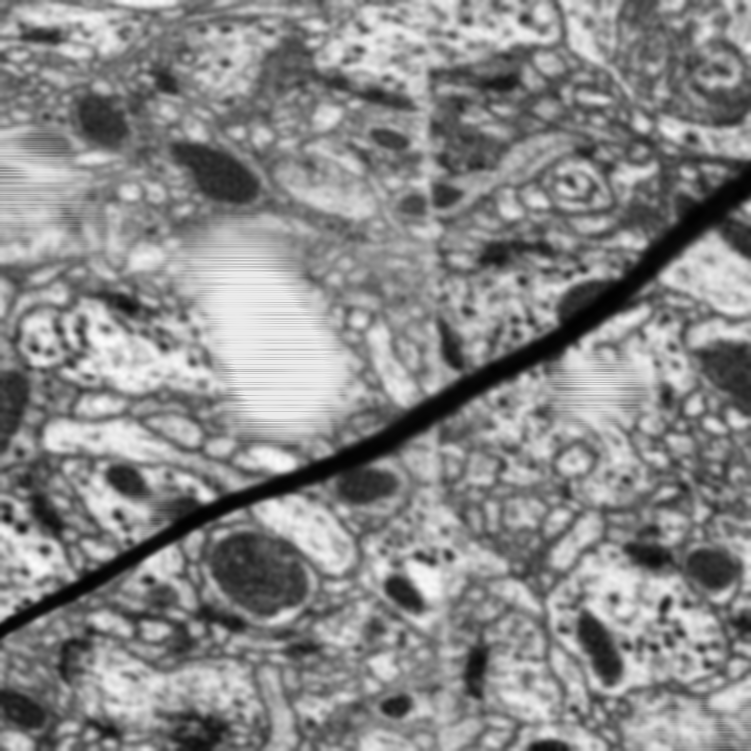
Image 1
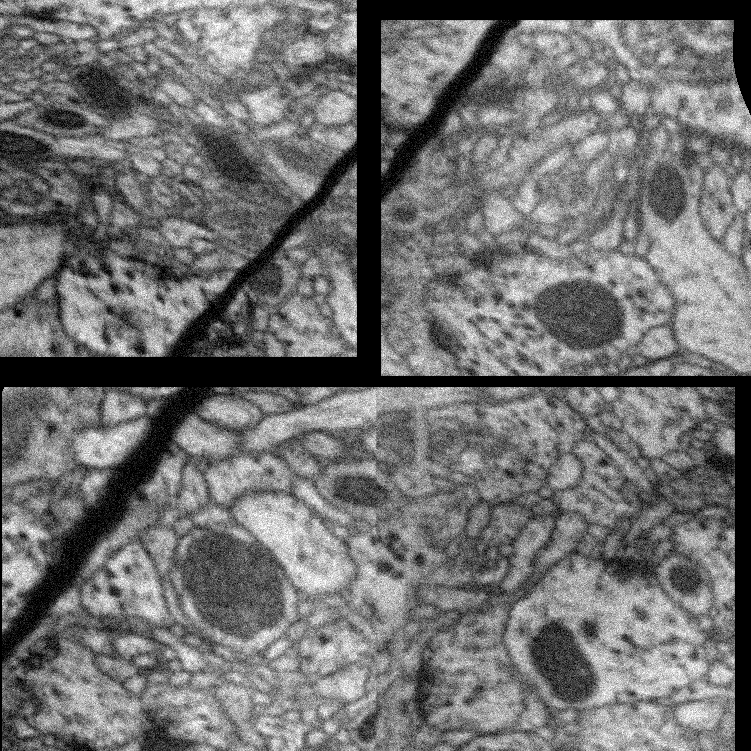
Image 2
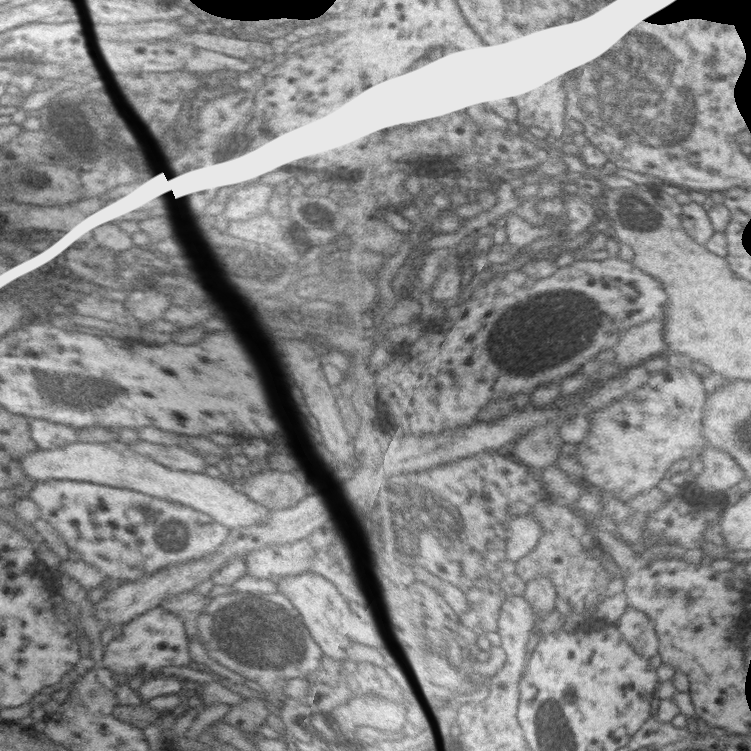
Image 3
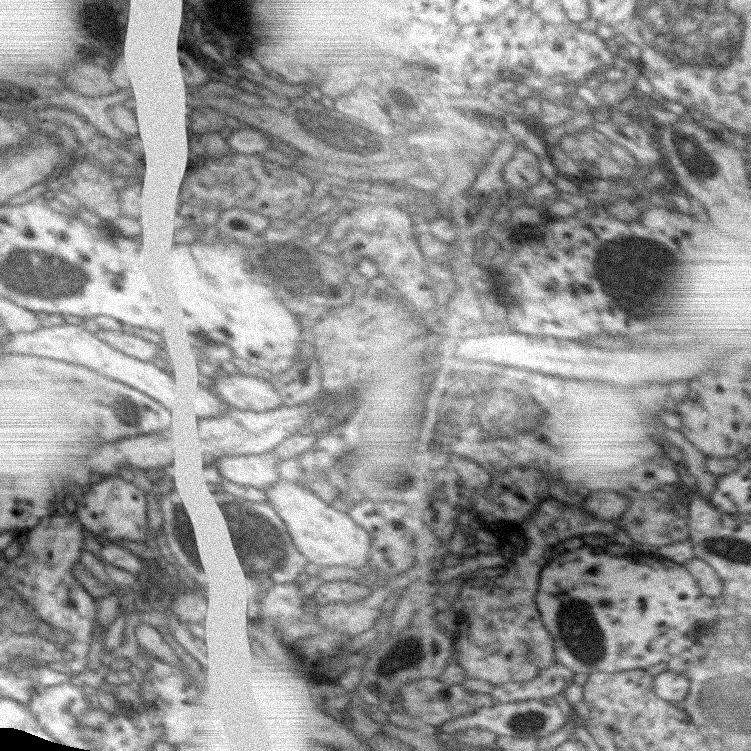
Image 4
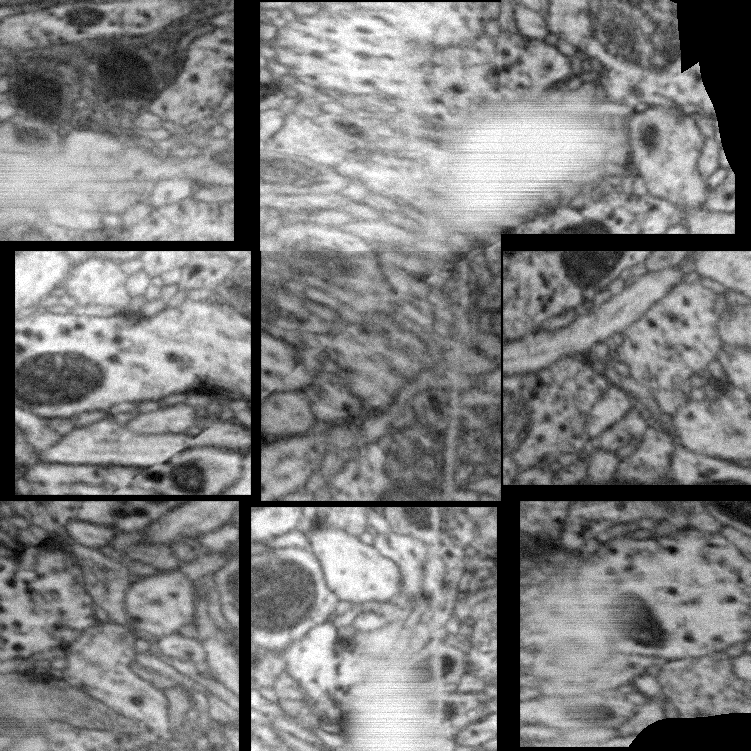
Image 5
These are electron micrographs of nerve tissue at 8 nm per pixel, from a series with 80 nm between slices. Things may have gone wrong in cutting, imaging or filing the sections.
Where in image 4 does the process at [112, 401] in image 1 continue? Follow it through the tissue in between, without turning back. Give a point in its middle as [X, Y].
[17, 319]

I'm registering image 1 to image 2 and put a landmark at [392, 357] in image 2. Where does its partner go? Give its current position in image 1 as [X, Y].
[404, 372]

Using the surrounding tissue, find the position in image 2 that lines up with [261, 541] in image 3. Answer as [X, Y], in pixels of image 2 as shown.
[217, 462]

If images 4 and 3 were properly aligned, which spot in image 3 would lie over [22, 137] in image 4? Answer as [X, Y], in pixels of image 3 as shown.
[2, 263]

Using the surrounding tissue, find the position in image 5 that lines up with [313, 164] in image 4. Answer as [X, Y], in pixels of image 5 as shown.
[223, 194]

